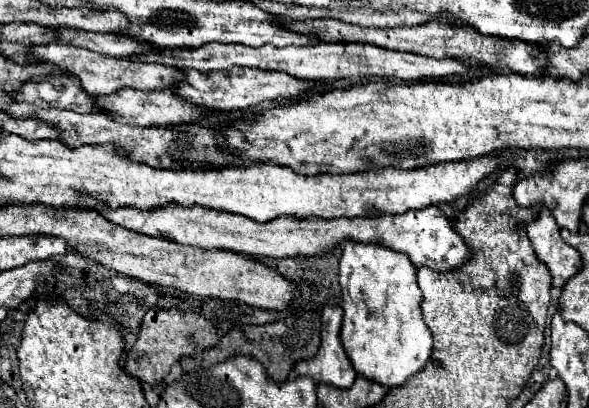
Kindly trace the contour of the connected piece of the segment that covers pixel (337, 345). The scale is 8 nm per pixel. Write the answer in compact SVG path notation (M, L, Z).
M327 306L323 310L323 316L321 316L323 318L323 328L321 328L319 352L309 360L297 362L295 372L299 376L307 376L307 378L313 378L315 384L329 384L329 386L335 386L335 388L349 388L355 382L357 374L353 374L353 366L349 366L349 358L345 358L345 350L341 350L341 340L339 340L341 314L343 314L343 310L339 306L333 306L333 308Z

